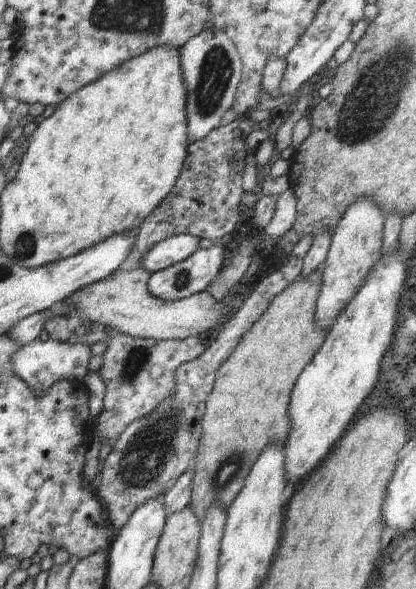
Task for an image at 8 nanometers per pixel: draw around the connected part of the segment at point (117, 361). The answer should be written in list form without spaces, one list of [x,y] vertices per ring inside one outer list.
[[[105,328],[108,335],[107,350],[99,369],[102,382],[106,385],[103,409],[94,424],[94,433],[100,436],[100,444],[114,444],[118,436],[134,420],[148,416],[160,406],[166,396],[176,392],[176,368],[198,358],[205,350],[201,337],[185,339],[146,339],[128,336]]]

